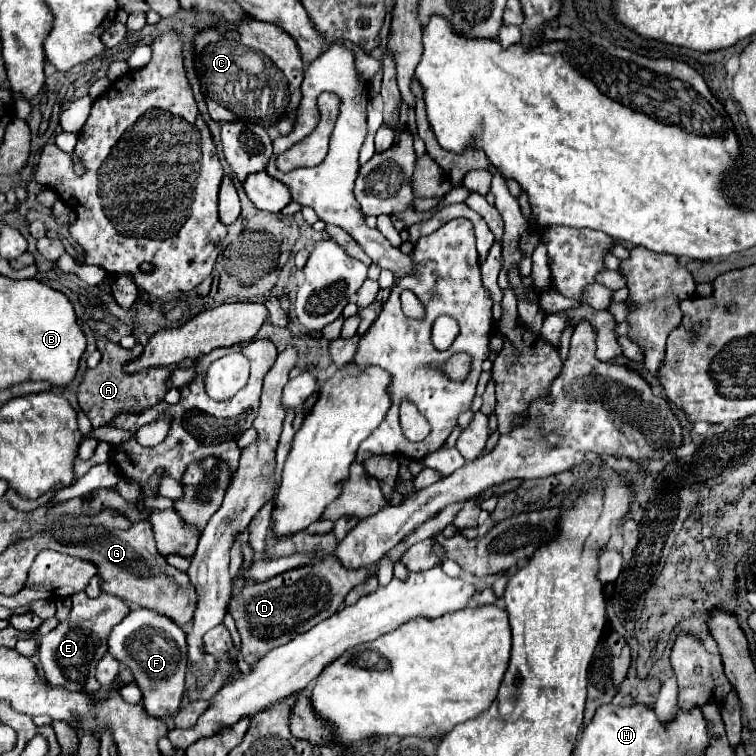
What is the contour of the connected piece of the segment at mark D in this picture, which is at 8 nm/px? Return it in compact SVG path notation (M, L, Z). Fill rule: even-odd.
M301 531L301 533L295 535L295 539L293 537L279 539L273 547L265 549L263 555L269 555L269 559L273 559L271 555L301 553L301 555L313 555L313 561L307 563L305 567L297 567L295 571L285 571L285 575L275 575L273 579L267 579L265 583L247 583L243 587L243 591L229 601L229 613L233 615L237 631L241 635L241 655L243 655L243 659L245 659L247 665L253 667L253 663L257 663L257 657L265 655L265 651L271 651L273 647L285 645L287 641L291 641L299 633L305 633L305 631L313 629L317 623L321 623L327 617L335 615L335 611L341 607L345 595L355 585L361 585L369 575L377 573L379 563L371 563L369 567L361 567L361 569L353 569L353 571L345 569L343 563L331 553L335 547L337 547L337 539L333 537L333 533L327 533L327 535L309 535L309 533Z

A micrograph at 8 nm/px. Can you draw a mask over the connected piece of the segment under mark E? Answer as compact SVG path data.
M77 593L71 599L73 599L73 609L69 619L61 621L51 633L47 633L41 639L41 645L39 645L41 669L45 679L51 685L61 685L69 691L95 693L95 691L101 691L101 685L95 679L95 667L99 659L107 653L109 631L111 627L121 623L131 609L123 599L109 593L101 593L95 599L87 597L85 593Z

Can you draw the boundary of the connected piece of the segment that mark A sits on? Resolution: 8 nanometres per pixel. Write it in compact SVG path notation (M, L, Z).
M99 337L97 339L97 349L101 351L103 359L95 369L89 369L83 377L83 383L79 387L77 399L79 399L79 407L81 411L91 419L93 427L103 427L107 421L111 421L117 413L121 413L123 409L145 409L149 405L155 405L157 401L161 401L167 393L167 381L171 377L173 367L151 367L133 375L125 375L123 367L125 363L139 359L143 347L135 345L133 351L123 349L119 343L109 341L107 337Z

